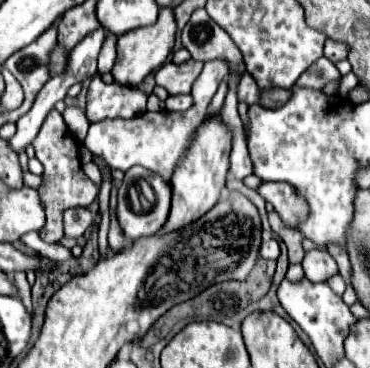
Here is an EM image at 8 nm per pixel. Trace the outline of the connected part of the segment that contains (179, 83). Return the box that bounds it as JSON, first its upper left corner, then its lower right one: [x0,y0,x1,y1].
[155,59,203,95]

